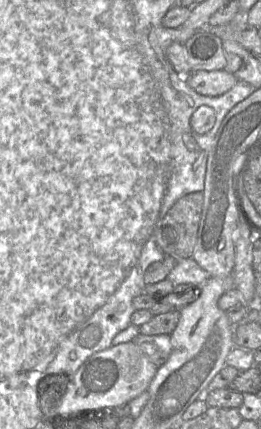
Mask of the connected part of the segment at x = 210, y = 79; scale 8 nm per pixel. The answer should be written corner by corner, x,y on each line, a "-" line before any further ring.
224,69
192,71
188,76
184,77
192,89
206,96
222,95
229,91
238,81
233,74

